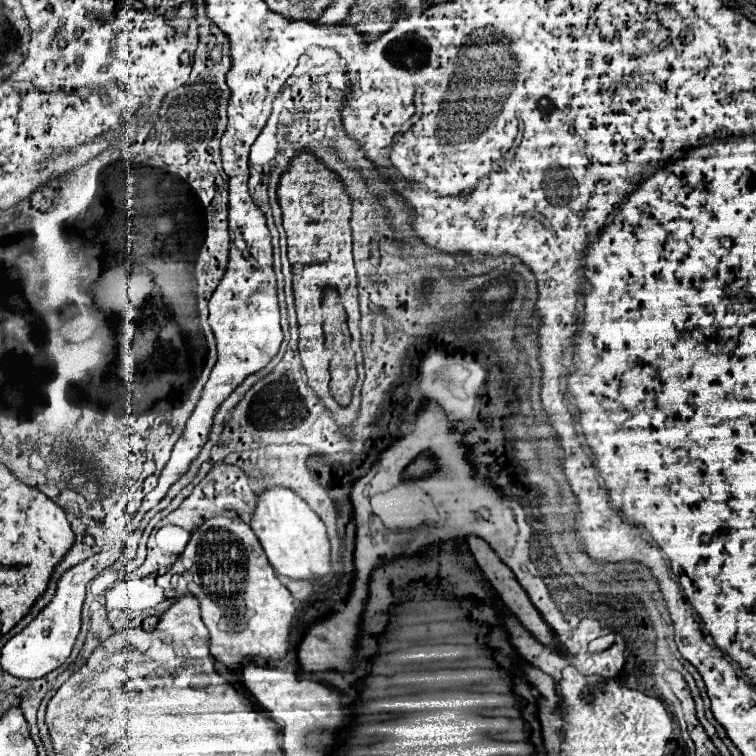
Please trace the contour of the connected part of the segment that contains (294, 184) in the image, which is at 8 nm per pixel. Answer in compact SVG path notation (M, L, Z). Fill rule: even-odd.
M302 150L298 152L288 170L282 172L280 184L276 190L278 204L282 208L284 230L288 236L288 258L292 264L292 282L294 282L294 296L296 296L296 314L298 314L298 328L300 328L300 358L304 370L308 374L308 386L324 400L326 408L332 410L340 428L346 428L356 418L358 402L352 398L348 406L340 406L330 394L330 374L328 362L330 354L324 346L324 332L322 332L322 310L320 298L324 286L334 286L340 292L342 304L346 312L352 312L350 318L350 332L352 332L352 350L358 354L358 382L362 386L362 352L360 352L360 330L358 330L358 288L356 288L356 270L352 260L352 230L350 230L350 216L352 216L352 198L334 170L328 170L320 158L312 152Z

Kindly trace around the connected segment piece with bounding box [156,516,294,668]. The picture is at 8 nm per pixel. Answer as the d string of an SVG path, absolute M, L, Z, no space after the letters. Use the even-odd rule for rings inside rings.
M216 516L208 518L198 526L180 560L166 572L156 576L156 584L164 588L168 598L178 594L192 594L200 600L202 622L210 632L210 654L226 664L228 668L238 668L246 656L260 656L264 660L278 660L288 650L288 632L294 616L294 600L288 588L280 582L274 568L268 564L260 542L256 540L252 528L238 518Z

